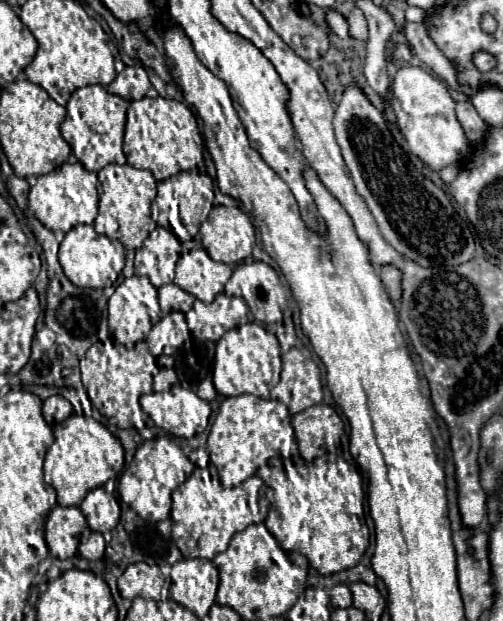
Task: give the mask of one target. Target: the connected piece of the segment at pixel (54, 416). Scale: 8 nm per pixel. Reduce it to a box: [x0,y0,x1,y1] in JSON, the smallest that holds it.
[42,396,72,426]

